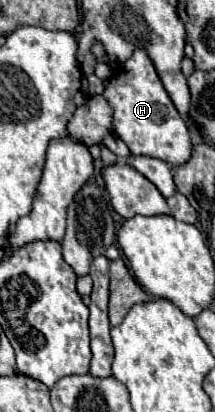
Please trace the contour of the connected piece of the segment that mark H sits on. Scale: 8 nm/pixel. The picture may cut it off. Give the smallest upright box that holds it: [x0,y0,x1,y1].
[104,49,192,165]

